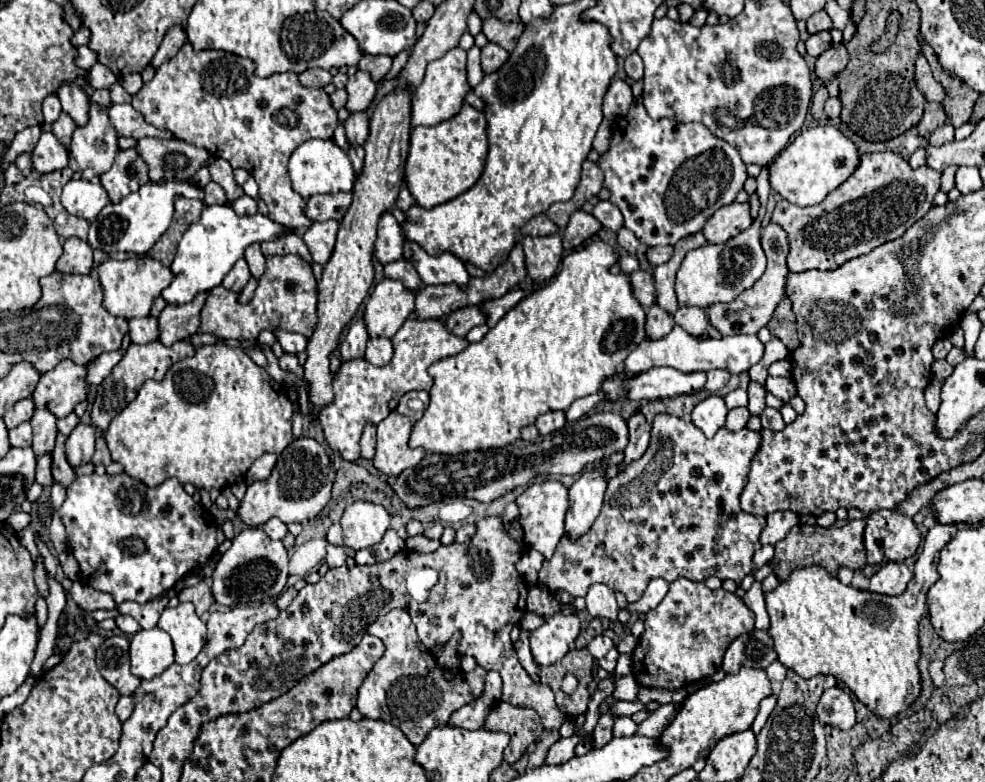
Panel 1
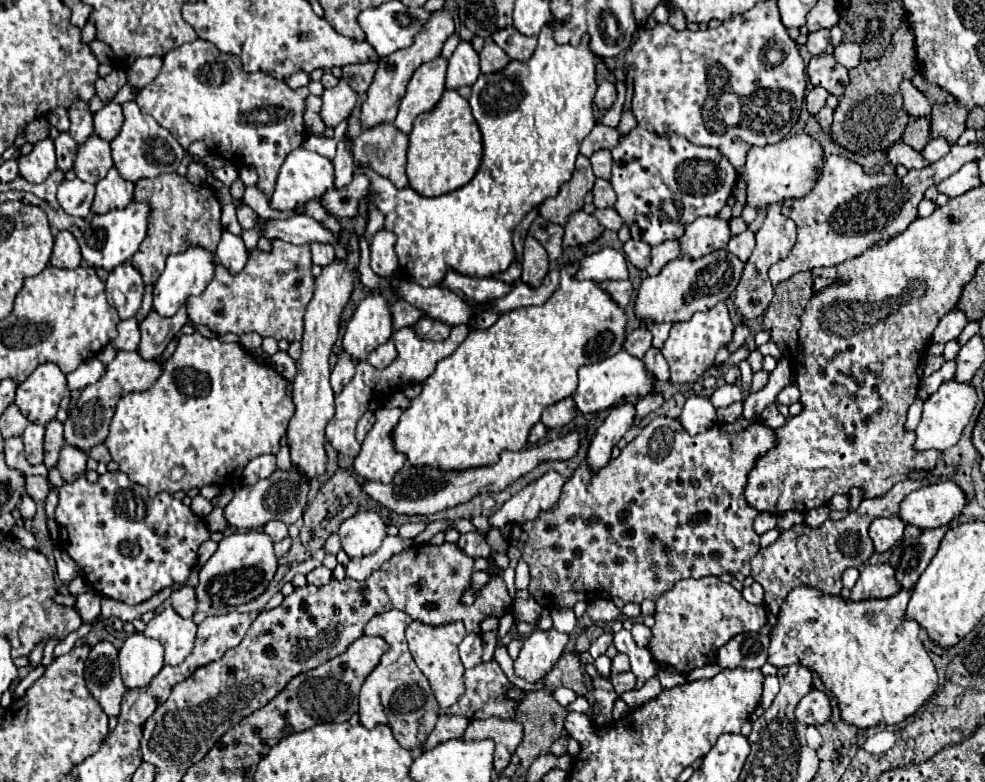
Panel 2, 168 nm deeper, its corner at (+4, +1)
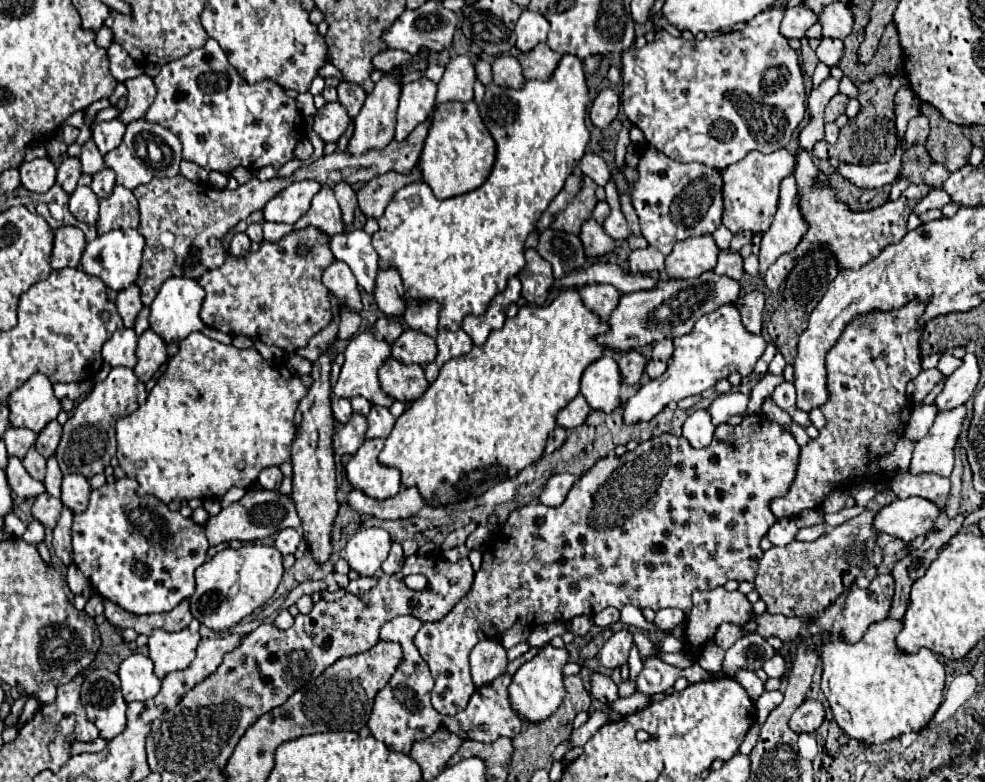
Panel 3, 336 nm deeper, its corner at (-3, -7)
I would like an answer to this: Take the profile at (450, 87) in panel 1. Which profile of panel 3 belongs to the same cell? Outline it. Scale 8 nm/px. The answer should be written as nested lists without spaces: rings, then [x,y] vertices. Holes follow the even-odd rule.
[[[421,76],[419,80],[403,86],[397,110],[395,140],[405,140],[415,130],[415,126],[431,116],[435,108],[435,96],[437,84],[431,82],[427,76]]]

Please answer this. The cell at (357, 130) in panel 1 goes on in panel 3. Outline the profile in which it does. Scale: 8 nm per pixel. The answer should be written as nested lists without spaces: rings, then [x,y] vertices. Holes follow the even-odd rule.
[[[337,182],[333,186],[333,192],[337,196],[337,202],[341,206],[341,212],[343,212],[343,222],[345,224],[351,224],[353,222],[353,212],[357,208],[357,200],[355,200],[355,190],[349,182]]]

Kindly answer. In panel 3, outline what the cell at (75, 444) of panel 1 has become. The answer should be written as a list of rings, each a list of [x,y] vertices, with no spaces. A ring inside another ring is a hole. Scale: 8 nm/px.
[[[77,472],[77,474],[67,474],[63,478],[61,500],[73,512],[81,512],[83,508],[87,508],[89,494],[91,494],[91,486],[89,486],[89,480],[83,474]]]

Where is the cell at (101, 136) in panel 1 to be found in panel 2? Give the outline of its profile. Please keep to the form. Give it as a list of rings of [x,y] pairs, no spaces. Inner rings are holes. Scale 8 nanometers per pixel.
[[[92,134],[80,148],[78,158],[74,164],[74,172],[80,180],[96,184],[100,178],[106,176],[106,172],[114,166],[110,156],[110,144],[96,134]]]

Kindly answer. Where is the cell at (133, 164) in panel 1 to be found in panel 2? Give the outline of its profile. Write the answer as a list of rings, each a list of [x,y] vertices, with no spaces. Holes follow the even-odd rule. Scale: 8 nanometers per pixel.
[[[110,168],[108,174],[96,184],[92,212],[100,214],[100,212],[126,208],[132,202],[132,192],[134,192],[134,184],[120,178],[116,168]]]

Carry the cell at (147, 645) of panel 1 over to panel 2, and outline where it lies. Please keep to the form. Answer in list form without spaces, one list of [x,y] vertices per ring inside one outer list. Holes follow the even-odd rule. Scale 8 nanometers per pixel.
[[[132,634],[120,648],[120,674],[126,688],[140,688],[164,666],[164,648],[158,640],[146,638],[144,634]]]

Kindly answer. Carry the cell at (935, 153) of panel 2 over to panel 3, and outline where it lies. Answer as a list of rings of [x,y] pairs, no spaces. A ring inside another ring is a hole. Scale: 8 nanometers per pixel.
[[[933,162],[929,166],[929,170],[925,172],[925,182],[933,184],[935,188],[941,188],[941,184],[943,184],[943,180],[947,180],[947,176],[949,176],[947,166],[941,164],[941,162]]]

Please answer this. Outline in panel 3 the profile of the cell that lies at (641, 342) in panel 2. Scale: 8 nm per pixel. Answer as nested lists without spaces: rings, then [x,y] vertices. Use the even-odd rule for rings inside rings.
[[[627,350],[619,358],[619,368],[623,372],[623,382],[625,384],[637,384],[643,376],[645,364],[647,364],[647,360],[639,350]]]

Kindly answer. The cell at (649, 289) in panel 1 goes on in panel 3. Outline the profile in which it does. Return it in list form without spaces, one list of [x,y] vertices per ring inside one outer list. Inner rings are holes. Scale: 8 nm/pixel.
[[[609,284],[587,286],[587,288],[581,288],[579,292],[587,308],[591,308],[601,318],[609,318],[621,300],[621,292],[617,288],[611,288]]]

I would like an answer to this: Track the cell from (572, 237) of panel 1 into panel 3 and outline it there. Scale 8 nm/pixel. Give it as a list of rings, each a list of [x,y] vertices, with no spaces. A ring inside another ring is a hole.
[[[593,218],[581,226],[579,238],[585,246],[585,256],[603,256],[615,248],[615,240],[607,236],[603,226],[597,224]]]

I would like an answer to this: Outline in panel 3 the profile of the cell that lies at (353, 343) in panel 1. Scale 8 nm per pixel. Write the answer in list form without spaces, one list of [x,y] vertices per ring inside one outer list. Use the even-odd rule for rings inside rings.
[[[335,398],[333,404],[331,404],[331,408],[335,412],[337,424],[343,424],[343,420],[347,420],[347,416],[351,416],[351,412],[353,412],[349,398]]]

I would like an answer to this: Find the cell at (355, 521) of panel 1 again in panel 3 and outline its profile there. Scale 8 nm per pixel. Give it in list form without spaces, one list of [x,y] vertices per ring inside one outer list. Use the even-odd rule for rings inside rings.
[[[363,528],[345,546],[345,558],[359,576],[373,576],[389,556],[391,538],[383,528]]]

